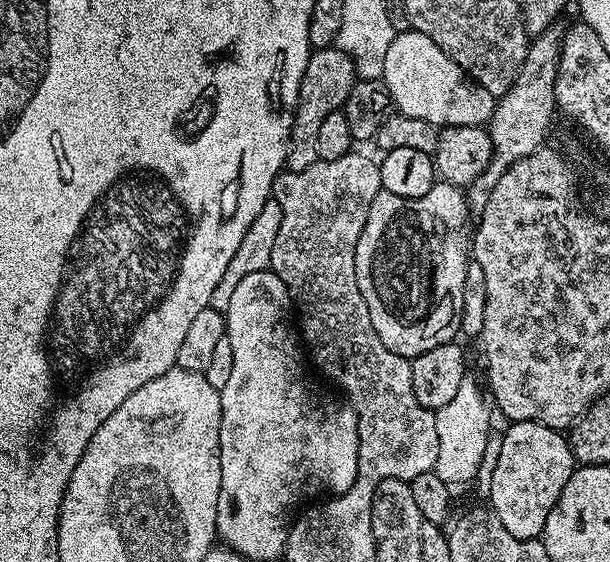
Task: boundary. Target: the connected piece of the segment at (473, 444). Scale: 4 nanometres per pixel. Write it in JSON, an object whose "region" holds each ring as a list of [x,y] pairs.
{"region":[[[465,378],[462,386],[446,402],[446,406],[435,409],[438,422],[438,462],[434,471],[450,486],[475,481],[485,453],[487,436],[494,429],[492,416],[488,413],[488,404],[484,401],[486,392],[480,389],[480,384],[472,378]]]}

